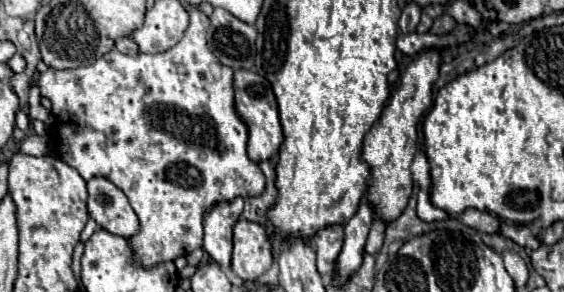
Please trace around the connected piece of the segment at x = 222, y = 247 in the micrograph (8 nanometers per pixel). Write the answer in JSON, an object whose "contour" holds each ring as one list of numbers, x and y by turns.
{"contour":[[236,197,232,201,216,203,204,215,204,249,220,263,222,269,230,267,232,253,232,227,238,221,244,207,244,199]]}

